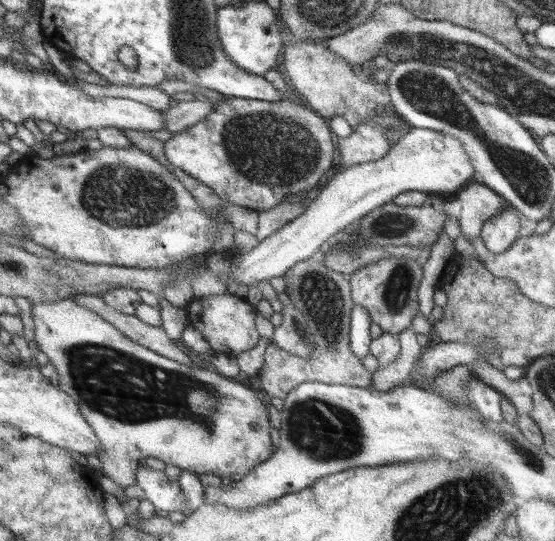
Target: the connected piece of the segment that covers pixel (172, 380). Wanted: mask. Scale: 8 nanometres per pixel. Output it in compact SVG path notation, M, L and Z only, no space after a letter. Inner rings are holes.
M67 298L57 300L52 303L38 303L31 302L32 309L30 310L30 318L34 324L34 341L33 346L35 350L46 354L50 359L56 371L58 371L58 382L60 389L67 392L74 400L76 400L83 416L91 422L92 428L95 430L96 436L100 440L100 451L98 451L98 458L101 462L101 468L98 471L100 477L108 478L120 487L128 487L137 484L137 472L140 464L143 464L146 458L158 458L167 465L172 464L178 466L182 470L192 472L198 476L203 474L212 474L217 477L226 477L233 482L244 479L255 467L262 464L264 461L270 459L272 456L272 442L270 442L270 420L268 420L268 410L266 406L260 402L258 394L250 388L244 388L242 384L234 382L233 379L225 378L217 371L210 372L210 370L202 369L198 366L192 367L190 365L179 364L178 361L171 360L164 357L160 353L153 352L151 349L145 348L143 345L132 341L130 337L124 336L120 329L115 325L108 323L103 317L92 312L91 309L85 309L83 305L76 303L74 299Z

